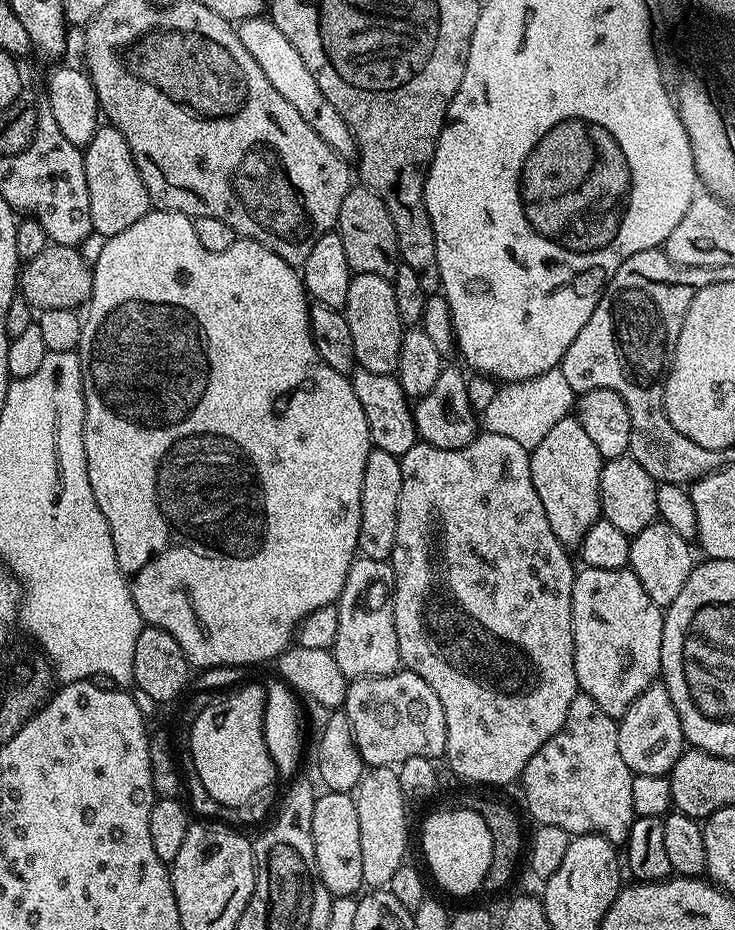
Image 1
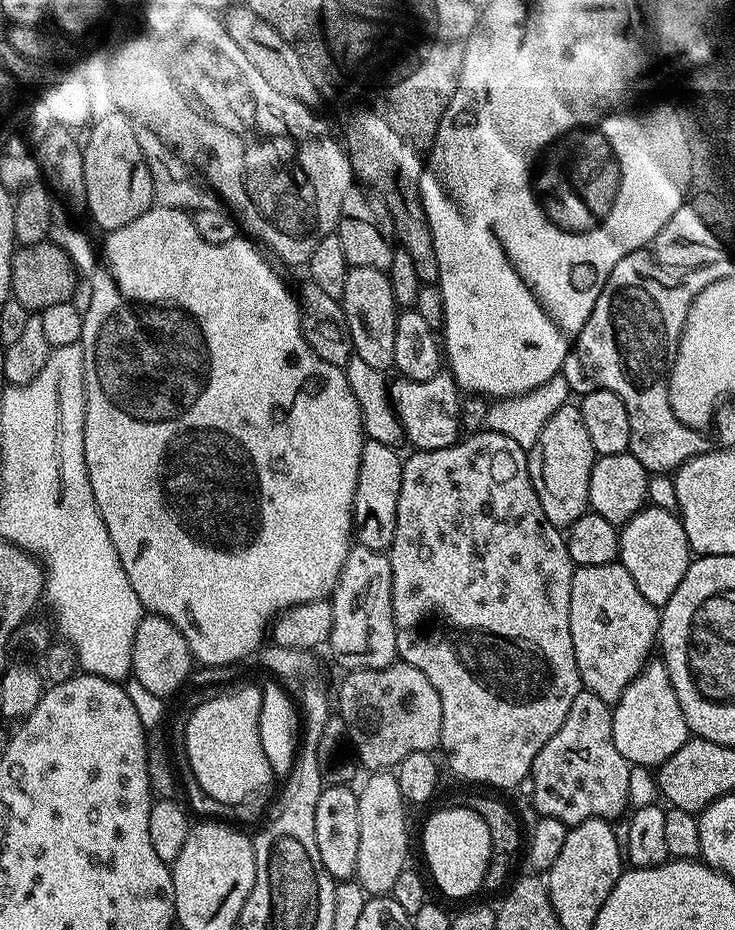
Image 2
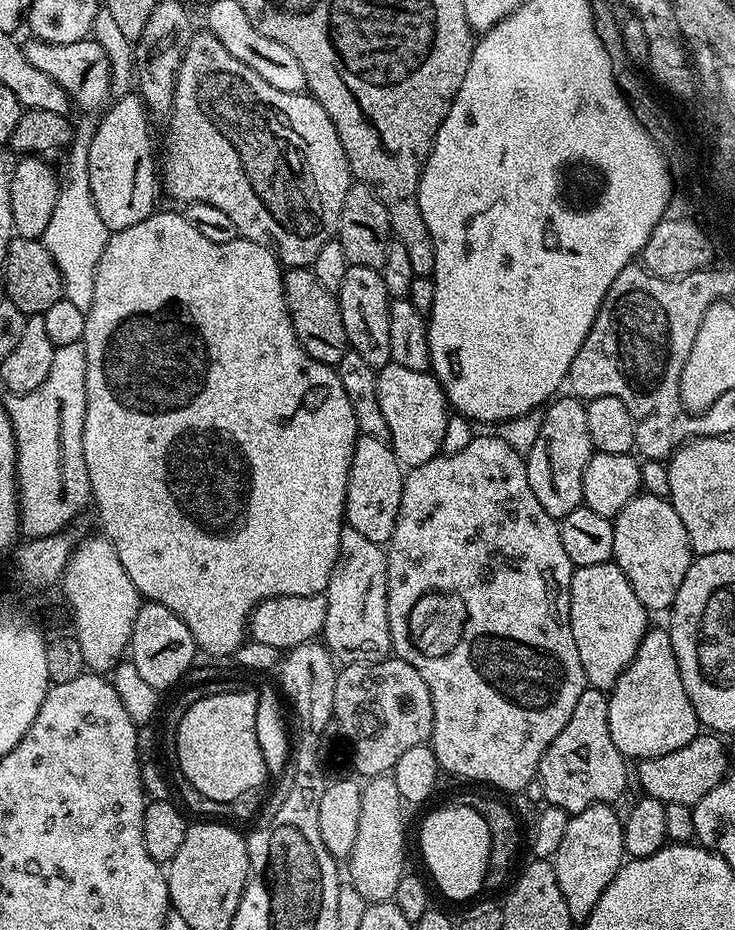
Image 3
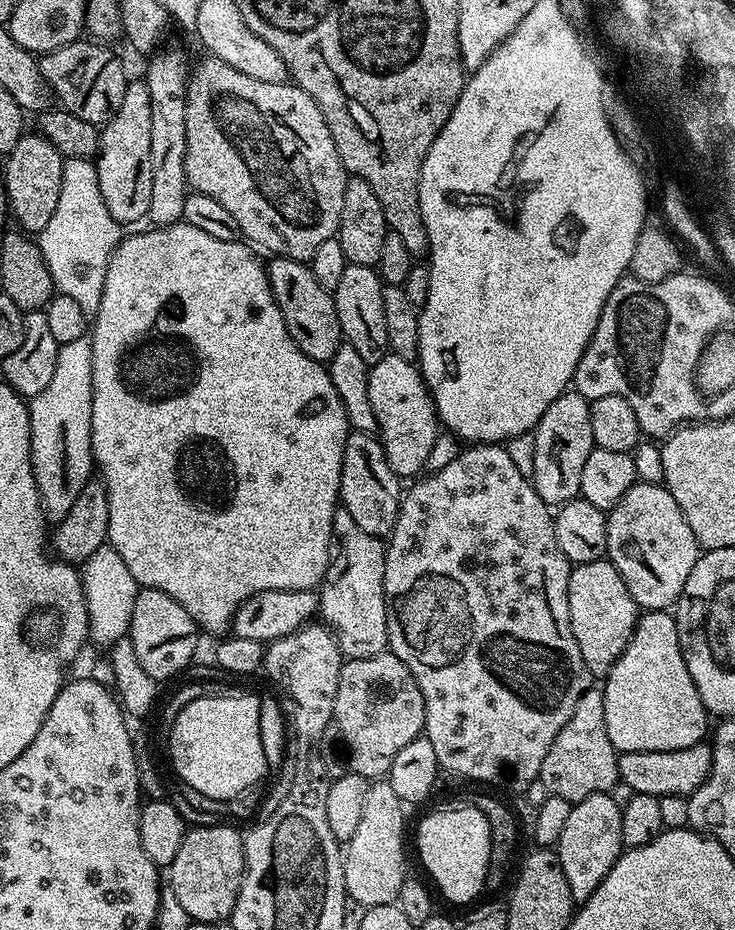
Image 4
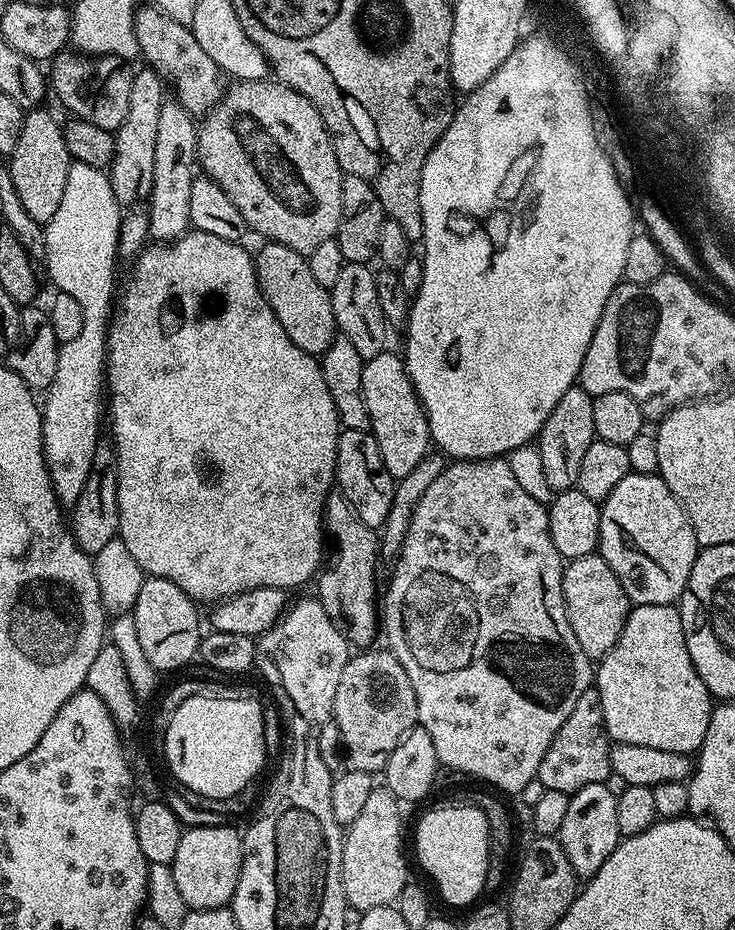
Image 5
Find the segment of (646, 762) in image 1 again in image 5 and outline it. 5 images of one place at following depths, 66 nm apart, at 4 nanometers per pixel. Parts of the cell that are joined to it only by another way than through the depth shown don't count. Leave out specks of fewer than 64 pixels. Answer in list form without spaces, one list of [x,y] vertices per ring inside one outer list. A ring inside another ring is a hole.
[[[637,604],[633,607],[626,618],[626,626],[622,626],[618,642],[614,642],[612,649],[598,661],[594,686],[602,698],[609,741],[681,754],[699,753],[710,726],[714,697],[708,693],[706,682],[698,678],[696,668],[690,662],[690,650],[686,650],[686,634],[676,604]]]

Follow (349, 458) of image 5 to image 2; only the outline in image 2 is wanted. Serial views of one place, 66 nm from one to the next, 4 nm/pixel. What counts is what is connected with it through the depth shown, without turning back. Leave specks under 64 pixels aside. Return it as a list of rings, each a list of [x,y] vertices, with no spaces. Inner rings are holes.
[[[365,439],[362,458],[358,466],[358,482],[352,499],[352,530],[356,544],[375,552],[387,553],[394,542],[398,522],[398,490],[402,490],[402,456],[382,442]]]

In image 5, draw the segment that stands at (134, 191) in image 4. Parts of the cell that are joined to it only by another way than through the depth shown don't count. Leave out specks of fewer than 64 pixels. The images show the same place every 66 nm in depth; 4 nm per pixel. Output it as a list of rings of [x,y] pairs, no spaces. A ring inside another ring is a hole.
[[[141,67],[141,72],[137,71],[132,77],[130,86],[130,110],[126,112],[126,122],[116,129],[116,149],[112,151],[112,163],[110,165],[110,175],[112,177],[112,189],[114,198],[121,206],[136,206],[139,202],[147,201],[148,191],[152,189],[152,179],[154,178],[154,145],[158,138],[158,114],[162,112],[162,106],[166,99],[166,84],[162,77],[150,67]]]

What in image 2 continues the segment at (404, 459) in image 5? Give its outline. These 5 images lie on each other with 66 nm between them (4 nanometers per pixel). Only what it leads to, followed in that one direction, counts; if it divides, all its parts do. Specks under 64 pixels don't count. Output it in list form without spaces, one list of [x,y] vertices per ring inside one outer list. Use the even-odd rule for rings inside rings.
[[[442,370],[434,378],[426,378],[426,382],[414,382],[403,378],[393,379],[390,384],[392,393],[392,405],[404,427],[407,443],[412,443],[413,449],[429,452],[430,450],[442,450],[446,446],[456,443],[462,436],[462,393],[457,386],[451,372]]]

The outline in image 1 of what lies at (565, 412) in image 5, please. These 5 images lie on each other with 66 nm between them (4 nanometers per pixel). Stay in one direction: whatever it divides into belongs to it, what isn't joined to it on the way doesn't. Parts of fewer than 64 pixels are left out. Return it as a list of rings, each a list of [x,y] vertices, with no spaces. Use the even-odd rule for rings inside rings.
[[[570,414],[562,418],[562,422],[557,422],[538,442],[536,448],[531,449],[530,474],[534,478],[534,490],[538,490],[538,498],[542,498],[542,510],[546,510],[546,519],[550,521],[550,530],[566,546],[579,546],[586,530],[594,526],[594,522],[601,519],[600,515],[600,472],[604,469],[605,459],[600,455],[598,446],[594,446],[594,441],[586,435],[586,430],[582,430],[582,422]]]

